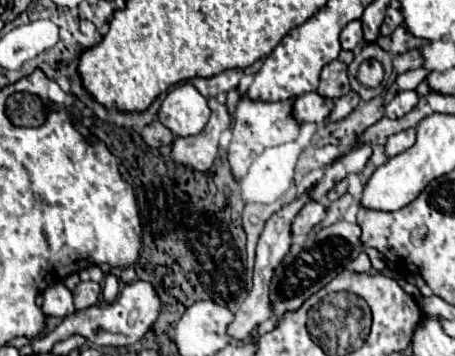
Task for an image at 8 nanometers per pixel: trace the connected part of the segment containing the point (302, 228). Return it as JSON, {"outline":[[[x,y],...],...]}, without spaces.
{"outline":[[[319,201],[305,203],[305,207],[297,213],[297,217],[293,221],[293,227],[291,227],[293,235],[307,235],[317,223],[323,221],[325,213],[327,213],[327,207],[323,203],[319,203]]]}

